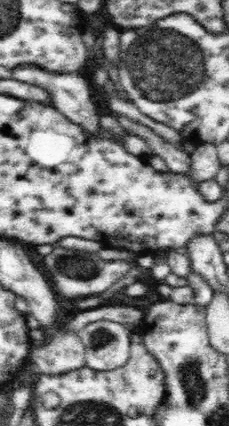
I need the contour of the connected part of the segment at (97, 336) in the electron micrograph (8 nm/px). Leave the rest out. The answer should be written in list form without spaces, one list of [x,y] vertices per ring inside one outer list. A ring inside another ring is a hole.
[[[97,320],[77,332],[85,348],[85,367],[97,372],[120,368],[130,359],[130,334],[126,326]]]

